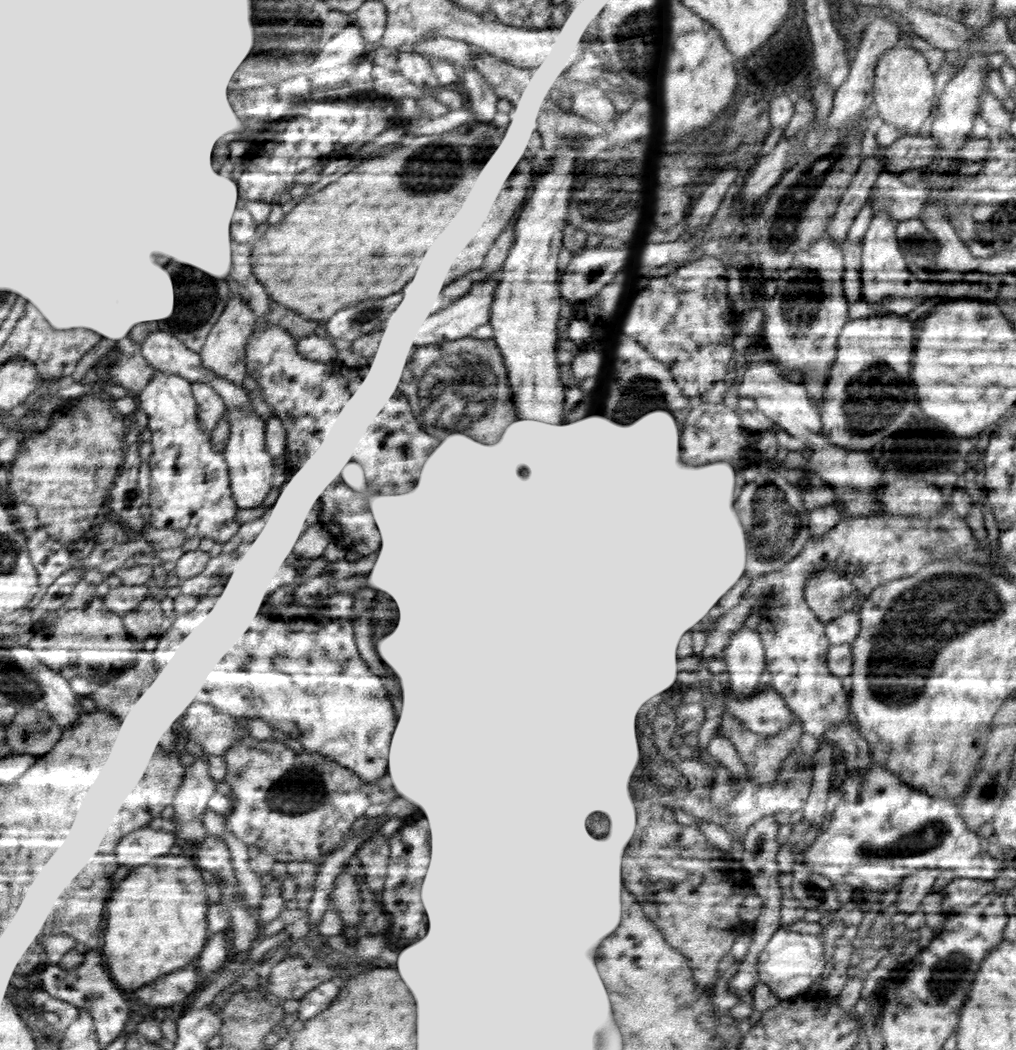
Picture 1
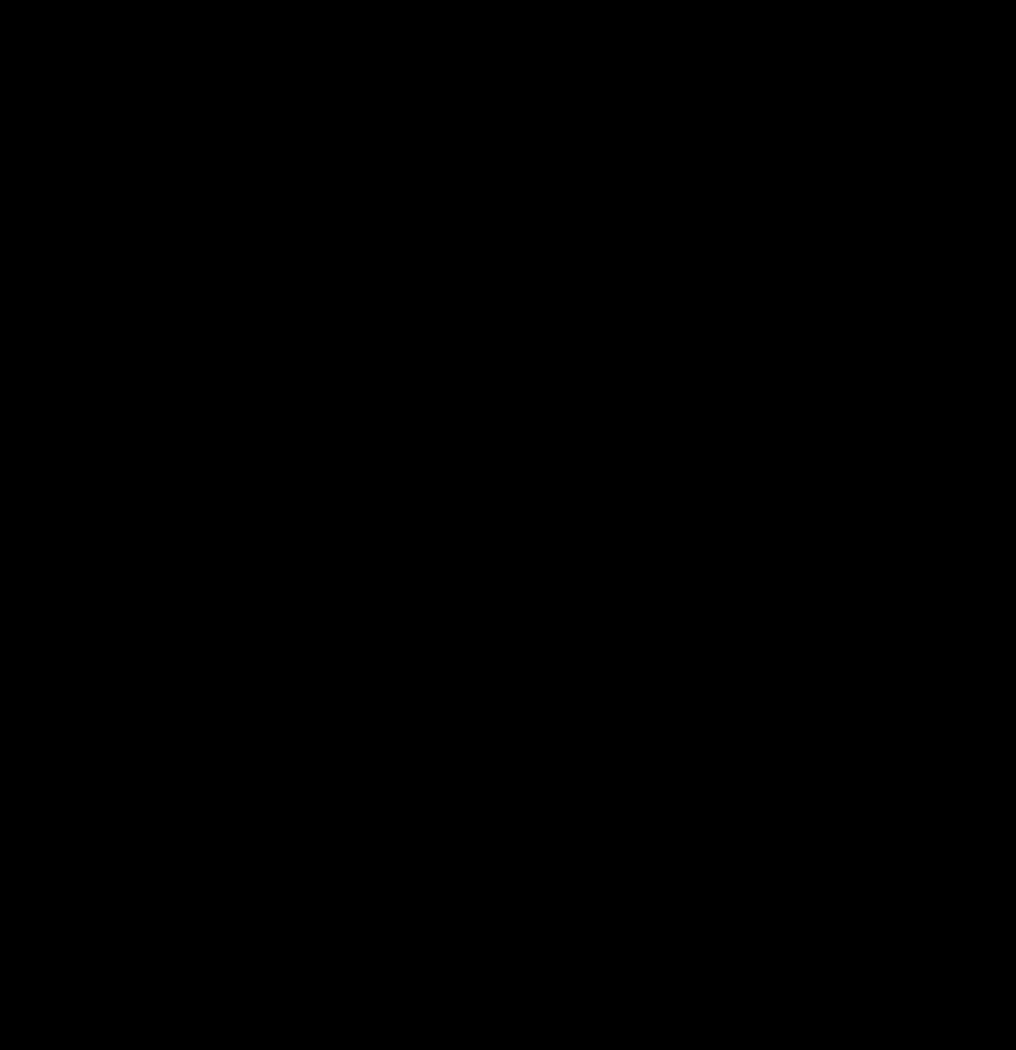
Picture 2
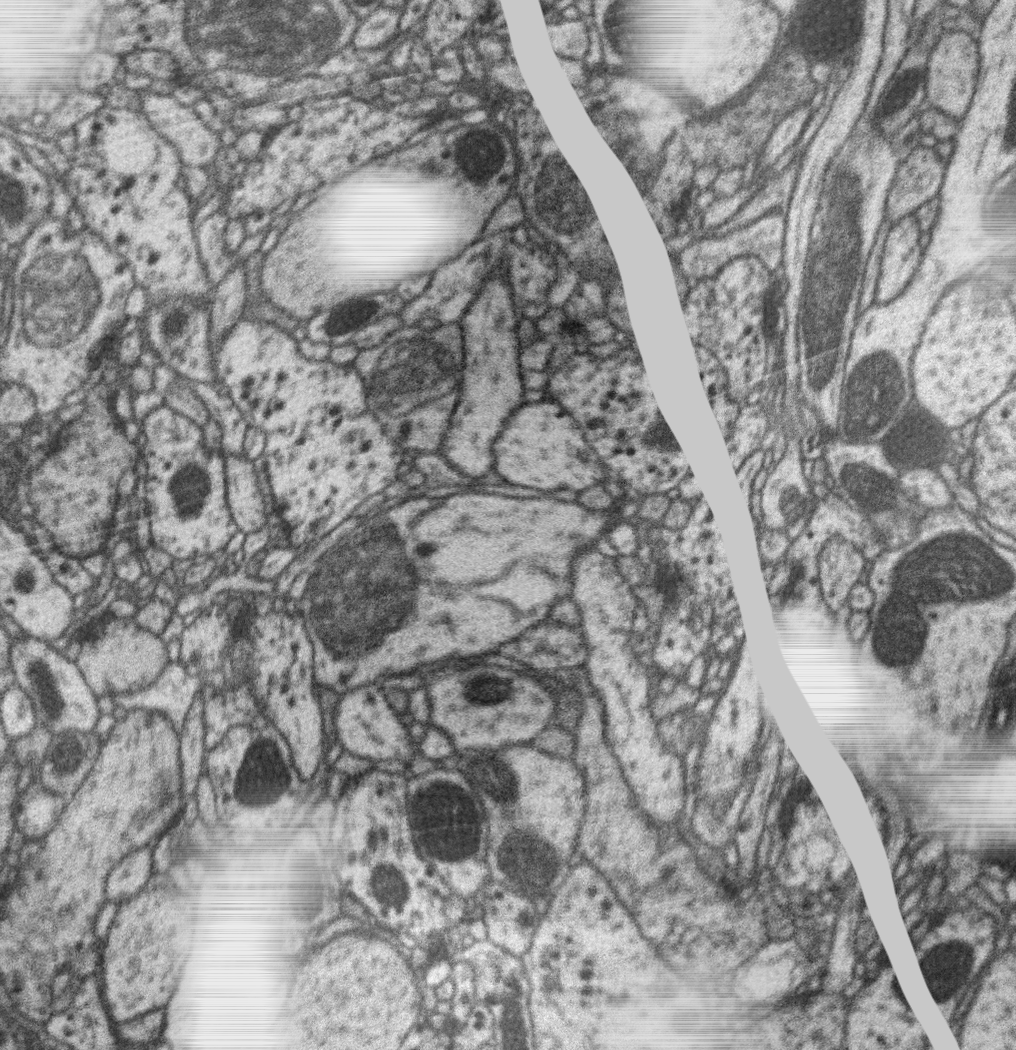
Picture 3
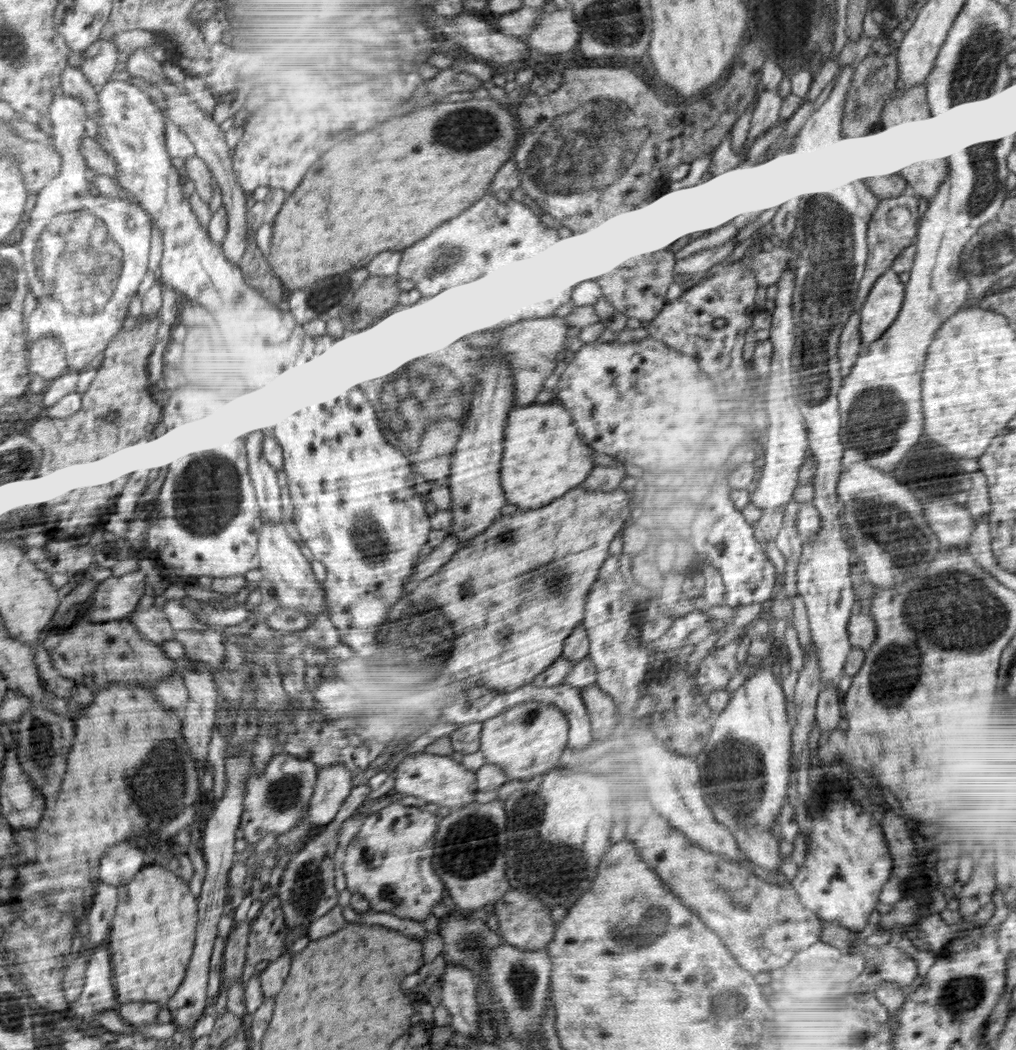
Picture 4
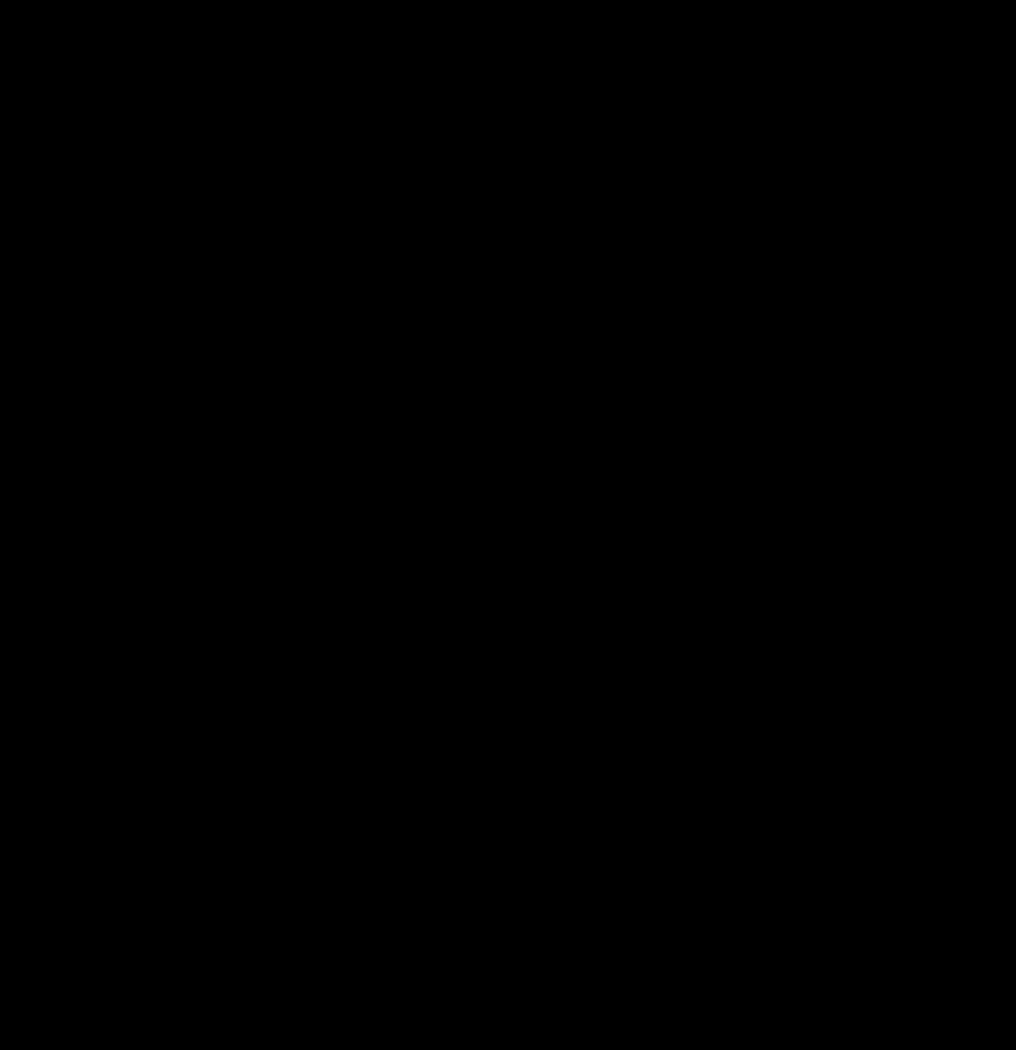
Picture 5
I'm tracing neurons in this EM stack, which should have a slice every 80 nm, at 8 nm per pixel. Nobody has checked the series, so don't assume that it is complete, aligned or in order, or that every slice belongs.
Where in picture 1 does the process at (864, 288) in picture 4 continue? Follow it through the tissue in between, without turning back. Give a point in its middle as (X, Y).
(902, 201)

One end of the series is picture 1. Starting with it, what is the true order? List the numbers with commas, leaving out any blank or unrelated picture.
1, 3, 4

